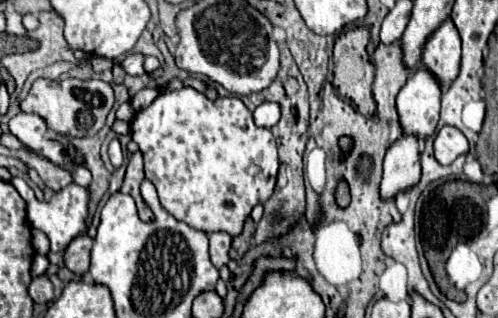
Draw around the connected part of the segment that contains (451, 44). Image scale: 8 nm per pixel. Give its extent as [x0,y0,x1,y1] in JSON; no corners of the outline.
[422,18,460,90]

